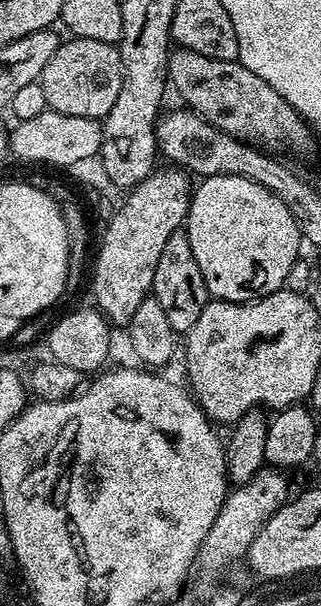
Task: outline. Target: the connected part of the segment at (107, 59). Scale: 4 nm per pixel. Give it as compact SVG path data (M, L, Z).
M70 37L62 41L55 56L47 60L47 68L43 68L39 81L47 95L50 110L69 116L103 120L115 105L123 84L120 49L114 43L103 40Z

